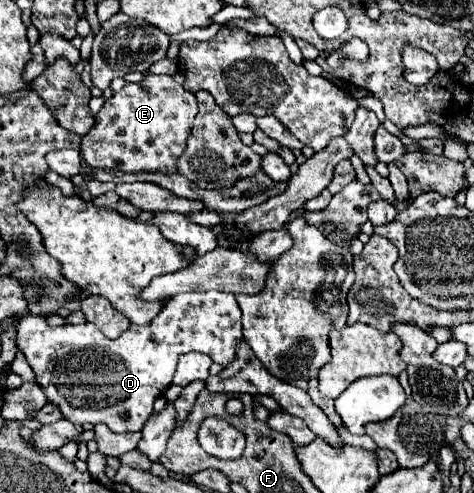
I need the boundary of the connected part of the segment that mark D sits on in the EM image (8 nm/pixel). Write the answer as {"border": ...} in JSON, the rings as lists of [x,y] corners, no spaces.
{"border":[[[217,290],[207,292],[185,292],[167,300],[165,308],[153,318],[149,326],[131,324],[131,328],[117,340],[101,334],[91,322],[85,324],[65,324],[49,326],[43,316],[23,316],[17,326],[17,348],[27,358],[33,368],[37,382],[41,384],[47,400],[59,406],[63,418],[73,420],[73,424],[105,424],[111,432],[139,432],[149,416],[153,414],[153,404],[163,390],[171,386],[177,358],[187,352],[207,354],[215,364],[223,368],[237,360],[237,344],[243,340],[241,334],[241,310],[237,308],[235,294],[225,294]]]}

